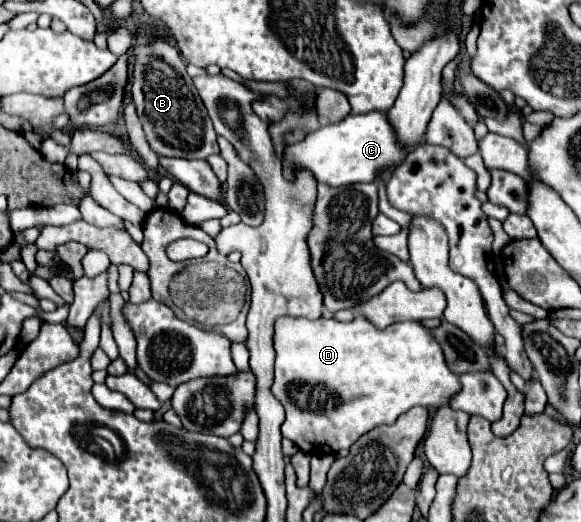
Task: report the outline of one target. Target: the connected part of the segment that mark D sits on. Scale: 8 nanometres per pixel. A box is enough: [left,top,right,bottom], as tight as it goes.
[271,313,461,455]

